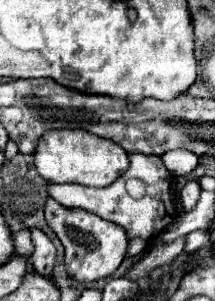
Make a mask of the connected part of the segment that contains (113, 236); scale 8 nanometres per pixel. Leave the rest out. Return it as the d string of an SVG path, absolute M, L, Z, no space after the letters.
M48 198L46 222L66 250L64 262L66 262L66 270L68 270L70 278L74 278L78 282L96 282L96 280L112 276L126 256L126 248L128 248L126 230L114 222L102 220L100 216L96 216L92 212L70 210L70 208L64 208L62 204L58 204L56 200Z

